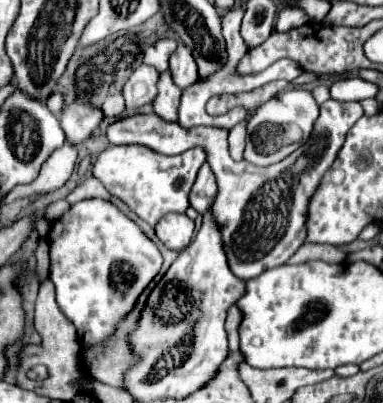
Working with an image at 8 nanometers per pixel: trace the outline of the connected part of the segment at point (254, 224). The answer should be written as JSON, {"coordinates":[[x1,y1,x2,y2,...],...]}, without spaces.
{"coordinates":[[325,101,315,129,305,145,291,153,281,163,269,167,249,165,247,161,233,161,227,151,227,131,217,127,193,127,183,129,179,123,161,121,155,113,133,115,115,121,107,129,107,139,113,145,143,145,163,155,179,155,191,147,203,147,207,161,217,177,219,193,215,199,215,211,221,229,225,251,229,257,231,271,247,281,261,275,267,269,285,265,295,251,307,239,307,215,309,201,317,191,321,177,331,169,341,145,345,143,347,131,363,115,359,103]]}

